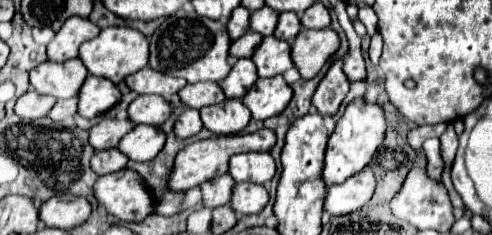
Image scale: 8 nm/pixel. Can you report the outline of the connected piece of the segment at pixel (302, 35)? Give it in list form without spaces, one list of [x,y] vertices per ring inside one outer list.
[[[332,27],[302,29],[292,43],[292,61],[300,69],[302,79],[312,79],[338,49],[340,37]]]

